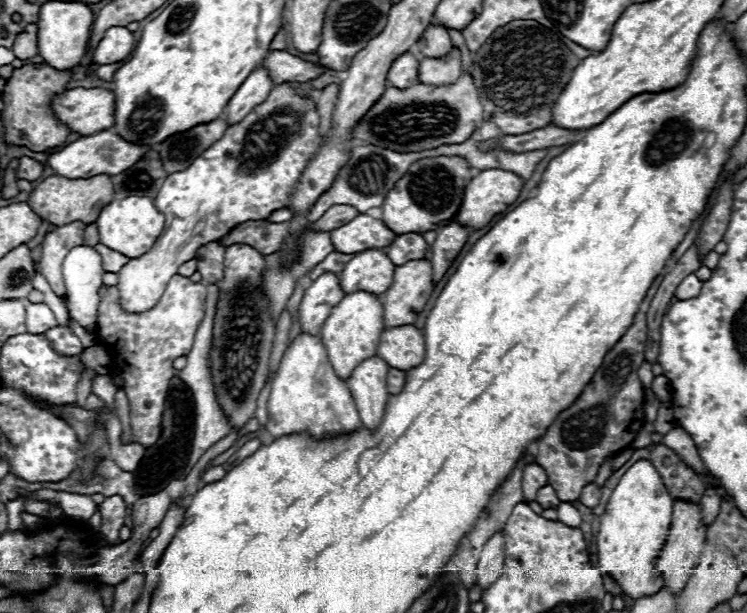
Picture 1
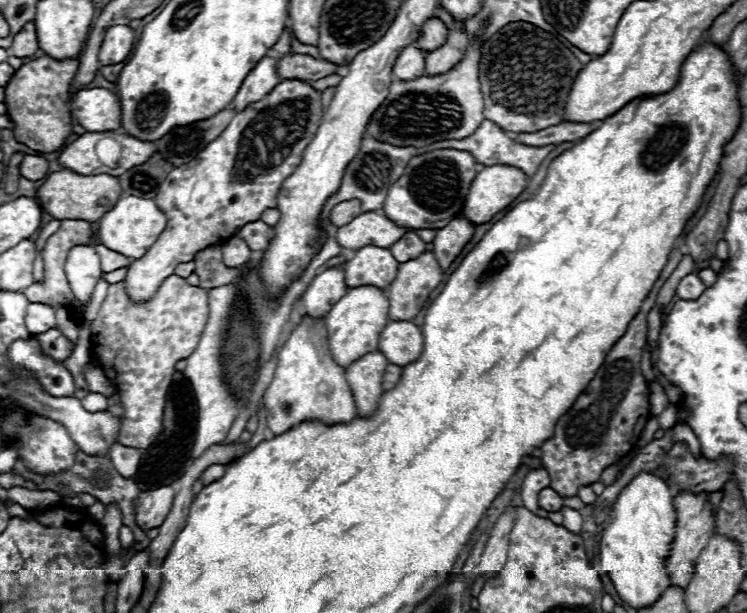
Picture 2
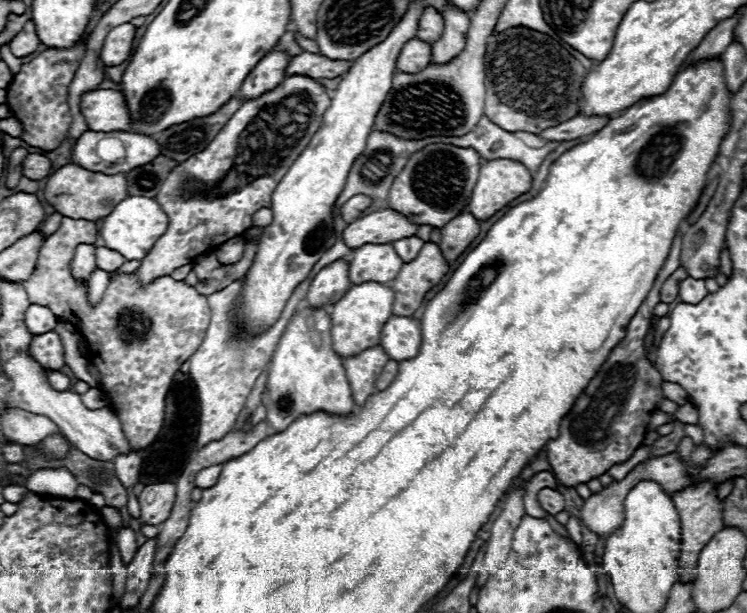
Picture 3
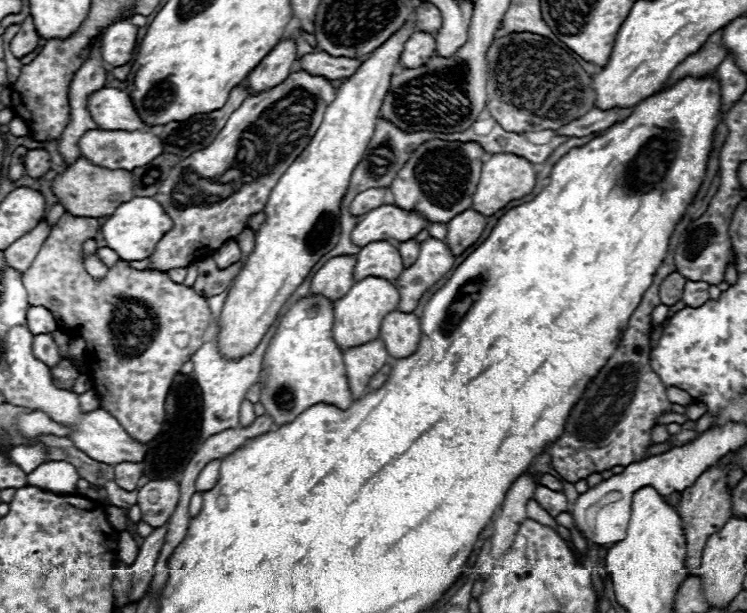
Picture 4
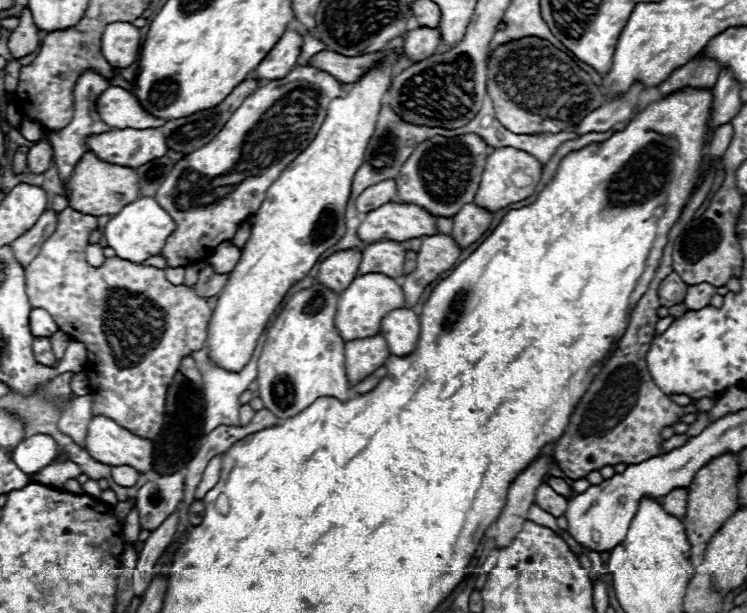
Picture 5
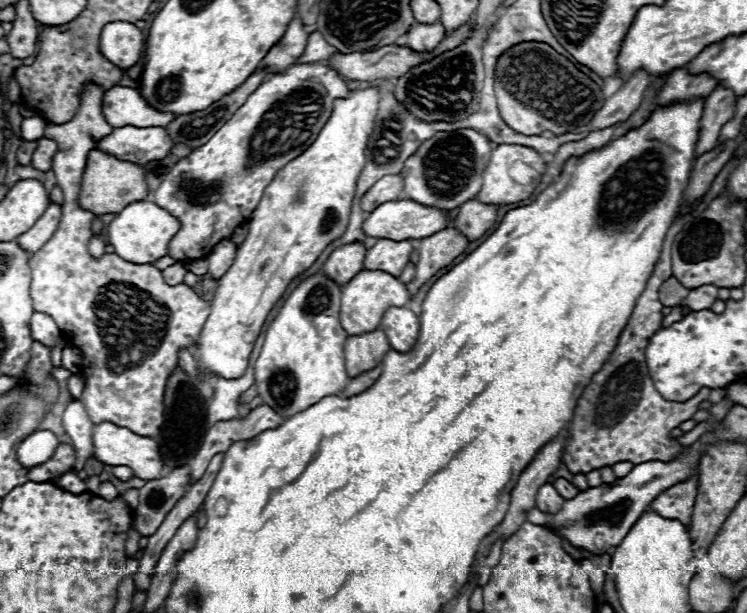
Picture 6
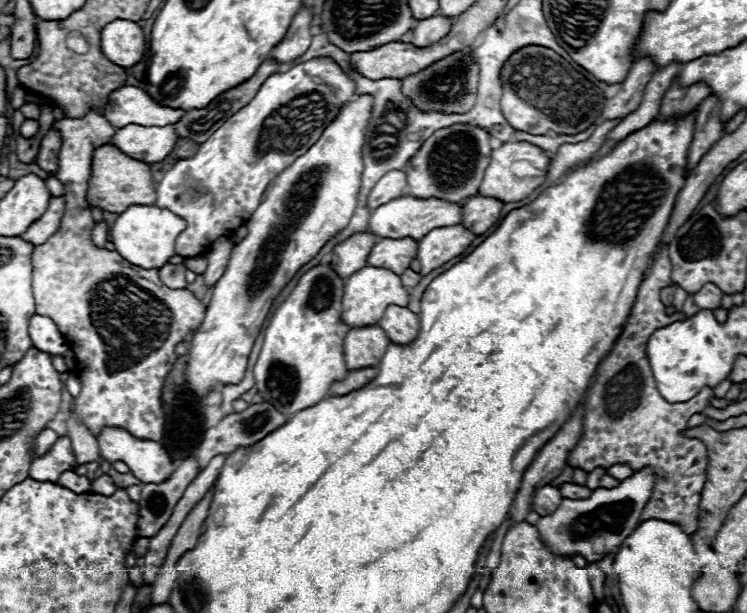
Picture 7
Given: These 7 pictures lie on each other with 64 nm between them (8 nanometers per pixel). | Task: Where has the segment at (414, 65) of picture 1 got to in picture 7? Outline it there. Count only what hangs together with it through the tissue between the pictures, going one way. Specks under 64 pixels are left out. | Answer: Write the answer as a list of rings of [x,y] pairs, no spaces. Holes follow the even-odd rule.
[[[432,16],[426,20],[418,20],[416,28],[412,30],[412,42],[414,46],[430,46],[430,42],[438,42],[438,38],[444,38],[450,32],[452,22],[444,16]]]

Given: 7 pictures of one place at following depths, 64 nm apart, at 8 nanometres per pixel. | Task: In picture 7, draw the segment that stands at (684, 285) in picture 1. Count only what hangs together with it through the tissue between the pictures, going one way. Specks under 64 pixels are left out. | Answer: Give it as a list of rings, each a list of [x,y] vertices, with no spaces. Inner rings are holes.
[[[706,284],[702,286],[702,290],[698,294],[690,294],[694,304],[698,308],[708,308],[708,310],[714,310],[720,306],[720,300],[722,300],[722,290],[716,286],[716,284]]]

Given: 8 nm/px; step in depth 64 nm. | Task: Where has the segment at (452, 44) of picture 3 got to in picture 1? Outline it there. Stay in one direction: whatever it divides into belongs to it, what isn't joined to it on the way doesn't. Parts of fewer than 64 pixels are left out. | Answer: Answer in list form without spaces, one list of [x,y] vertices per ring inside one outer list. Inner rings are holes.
[[[454,48],[446,58],[424,58],[418,68],[418,82],[430,86],[446,86],[460,76],[460,52]]]

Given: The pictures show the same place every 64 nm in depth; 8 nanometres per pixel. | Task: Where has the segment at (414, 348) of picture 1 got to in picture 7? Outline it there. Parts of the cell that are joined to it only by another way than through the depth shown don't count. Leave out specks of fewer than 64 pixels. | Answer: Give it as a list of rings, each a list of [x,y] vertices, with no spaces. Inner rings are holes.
[[[388,306],[384,310],[384,316],[380,318],[378,326],[386,330],[386,336],[392,342],[398,342],[398,346],[406,346],[406,342],[412,342],[418,336],[420,330],[420,318],[408,308],[402,306]]]

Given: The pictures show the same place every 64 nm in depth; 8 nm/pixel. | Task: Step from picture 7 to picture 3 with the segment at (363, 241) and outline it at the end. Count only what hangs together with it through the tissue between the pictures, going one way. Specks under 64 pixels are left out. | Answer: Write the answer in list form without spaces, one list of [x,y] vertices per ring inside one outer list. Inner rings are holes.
[[[344,258],[328,264],[322,268],[314,280],[310,282],[306,302],[310,306],[326,306],[338,302],[346,290],[350,290],[350,280],[348,280],[348,262]]]

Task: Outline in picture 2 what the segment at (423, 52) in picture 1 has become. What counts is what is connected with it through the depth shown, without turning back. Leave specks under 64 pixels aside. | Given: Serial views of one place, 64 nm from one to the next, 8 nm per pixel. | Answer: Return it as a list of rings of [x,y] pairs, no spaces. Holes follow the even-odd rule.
[[[430,18],[424,22],[422,34],[414,46],[418,46],[420,50],[426,50],[426,52],[438,50],[438,46],[442,46],[442,42],[446,42],[446,34],[448,34],[448,30],[446,30],[444,22],[438,18]]]

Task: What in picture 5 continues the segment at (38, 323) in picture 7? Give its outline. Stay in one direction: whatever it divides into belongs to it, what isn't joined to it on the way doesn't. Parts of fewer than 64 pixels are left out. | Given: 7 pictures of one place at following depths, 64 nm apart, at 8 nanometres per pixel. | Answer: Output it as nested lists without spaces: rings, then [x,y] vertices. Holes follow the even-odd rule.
[[[32,308],[30,310],[30,330],[32,330],[34,336],[50,338],[58,330],[58,326],[56,326],[56,322],[52,320],[52,316],[46,310]]]

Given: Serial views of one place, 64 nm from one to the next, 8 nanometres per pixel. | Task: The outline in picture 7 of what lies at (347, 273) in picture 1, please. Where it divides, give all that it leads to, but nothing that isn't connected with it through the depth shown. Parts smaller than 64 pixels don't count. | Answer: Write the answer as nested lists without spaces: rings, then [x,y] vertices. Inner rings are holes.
[[[382,238],[370,250],[366,264],[386,266],[386,270],[394,270],[394,274],[400,276],[406,268],[410,268],[410,262],[416,258],[416,252],[418,252],[418,242],[412,238],[402,238],[402,240]]]

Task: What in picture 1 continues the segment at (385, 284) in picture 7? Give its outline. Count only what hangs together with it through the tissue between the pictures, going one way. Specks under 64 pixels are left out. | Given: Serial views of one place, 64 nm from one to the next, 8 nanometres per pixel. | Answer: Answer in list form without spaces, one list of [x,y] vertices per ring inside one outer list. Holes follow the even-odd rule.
[[[368,292],[346,294],[332,308],[330,316],[322,324],[320,338],[322,338],[322,344],[326,346],[330,366],[334,368],[338,378],[342,378],[346,382],[350,378],[350,370],[354,370],[354,366],[358,366],[358,362],[362,362],[362,358],[370,358],[370,354],[376,354],[382,330],[384,330],[382,302],[374,294],[368,294]]]

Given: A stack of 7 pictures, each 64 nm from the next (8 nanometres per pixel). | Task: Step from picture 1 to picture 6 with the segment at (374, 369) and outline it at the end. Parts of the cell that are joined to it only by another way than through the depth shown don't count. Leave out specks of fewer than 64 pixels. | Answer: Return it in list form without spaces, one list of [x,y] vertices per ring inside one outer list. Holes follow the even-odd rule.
[[[382,330],[362,336],[348,336],[344,344],[348,376],[354,378],[354,374],[362,374],[362,370],[372,370],[378,366],[386,356],[386,350],[390,350],[390,344]]]

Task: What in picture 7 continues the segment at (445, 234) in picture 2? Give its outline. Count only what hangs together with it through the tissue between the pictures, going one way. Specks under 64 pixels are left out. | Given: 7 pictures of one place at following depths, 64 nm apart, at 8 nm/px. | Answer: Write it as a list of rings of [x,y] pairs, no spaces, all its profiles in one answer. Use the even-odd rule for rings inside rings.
[[[484,196],[468,198],[462,208],[462,222],[460,224],[466,226],[466,230],[470,230],[472,234],[480,236],[500,220],[502,206],[504,204],[494,198],[484,198]]]

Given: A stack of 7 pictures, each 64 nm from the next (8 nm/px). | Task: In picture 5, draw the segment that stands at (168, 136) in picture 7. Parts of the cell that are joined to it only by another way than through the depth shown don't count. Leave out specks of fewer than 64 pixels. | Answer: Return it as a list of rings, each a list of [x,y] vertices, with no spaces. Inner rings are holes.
[[[124,128],[92,134],[86,138],[86,146],[104,162],[130,168],[138,168],[142,162],[150,162],[150,158],[160,158],[168,152],[166,138],[156,128]]]

